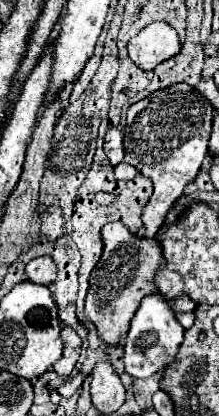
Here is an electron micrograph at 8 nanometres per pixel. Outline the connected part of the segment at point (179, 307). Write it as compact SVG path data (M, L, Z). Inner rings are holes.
M187 295L177 297L177 301L175 301L175 299L167 299L167 303L169 303L169 307L171 307L171 311L173 311L175 315L179 315L179 313L191 313L191 311L197 307L197 303L195 303L193 299L189 301Z

